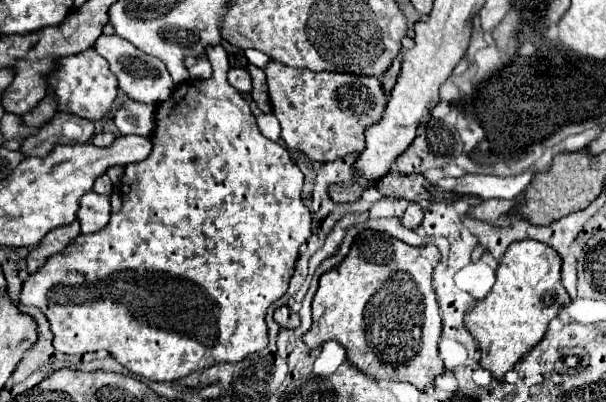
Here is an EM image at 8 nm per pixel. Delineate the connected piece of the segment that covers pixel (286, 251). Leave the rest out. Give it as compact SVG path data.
M218 46L208 48L206 56L212 60L214 74L208 80L188 80L186 84L180 84L176 88L170 102L166 104L166 110L162 108L158 110L156 116L158 128L152 134L154 140L152 154L140 164L126 166L126 172L120 180L120 196L122 196L120 212L112 214L110 222L100 232L76 236L70 246L48 258L48 262L44 262L44 266L34 274L30 274L28 280L22 284L20 304L38 306L44 312L54 336L54 348L62 354L86 354L86 352L106 350L132 374L156 382L168 382L168 380L184 378L192 372L204 370L220 362L240 362L248 354L264 350L268 344L268 328L264 322L266 310L272 302L276 302L286 294L288 282L294 274L294 264L300 254L300 246L312 234L312 216L300 198L304 176L298 170L298 166L290 160L288 150L280 142L272 142L260 134L248 102L240 96L236 88L228 84L226 74L230 66L224 48Z

